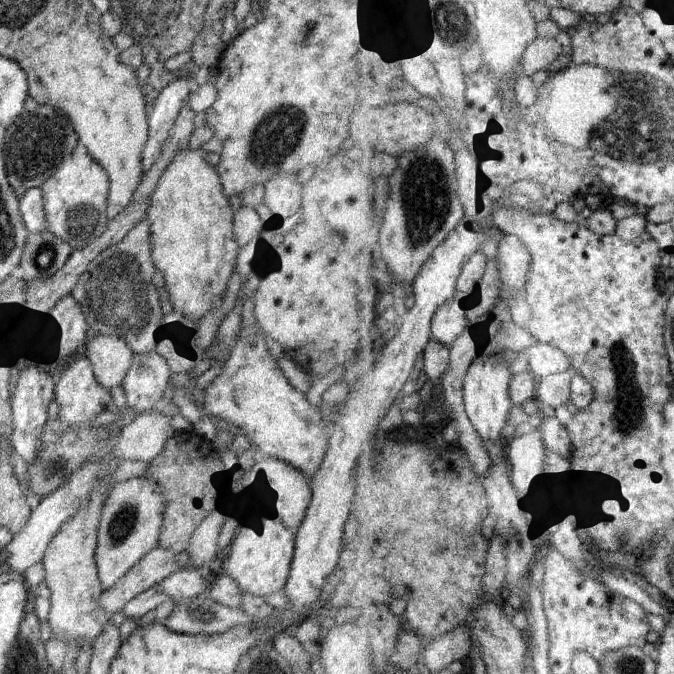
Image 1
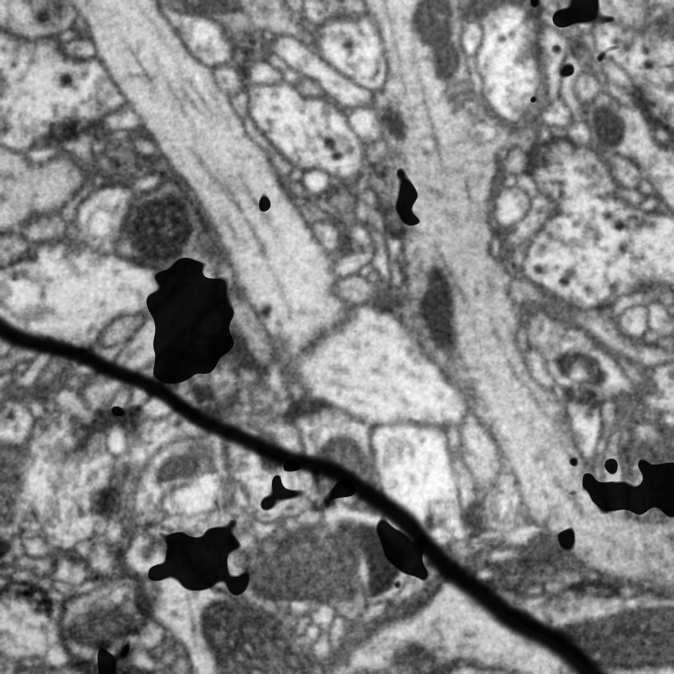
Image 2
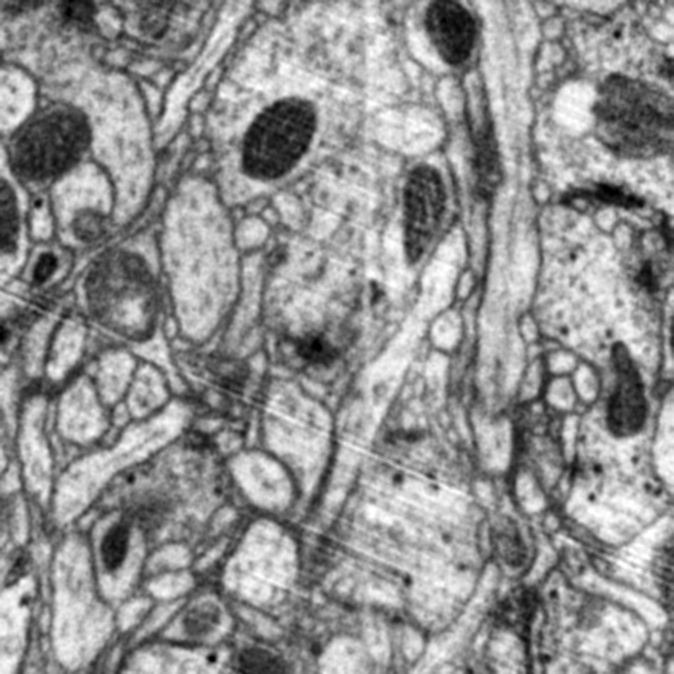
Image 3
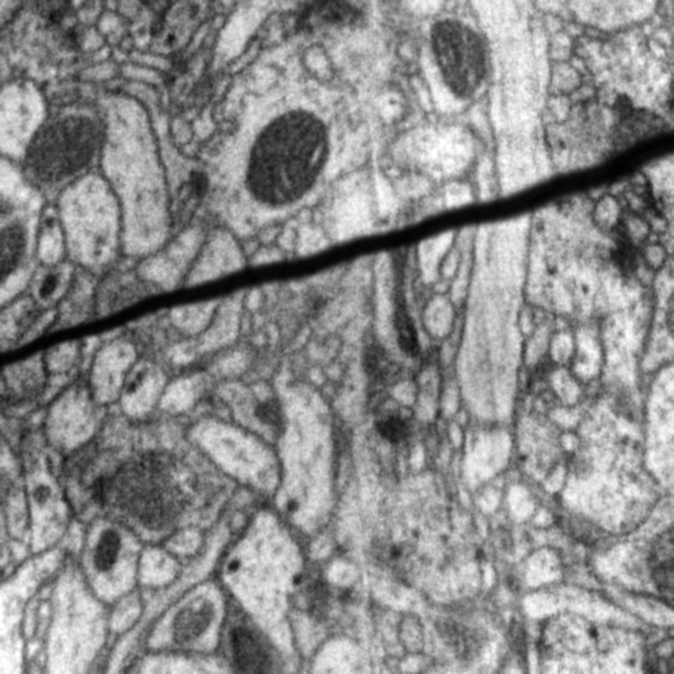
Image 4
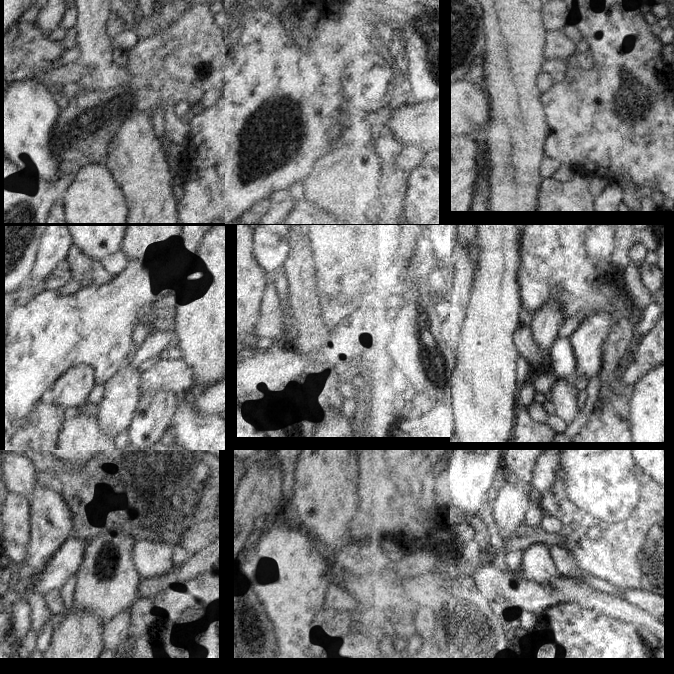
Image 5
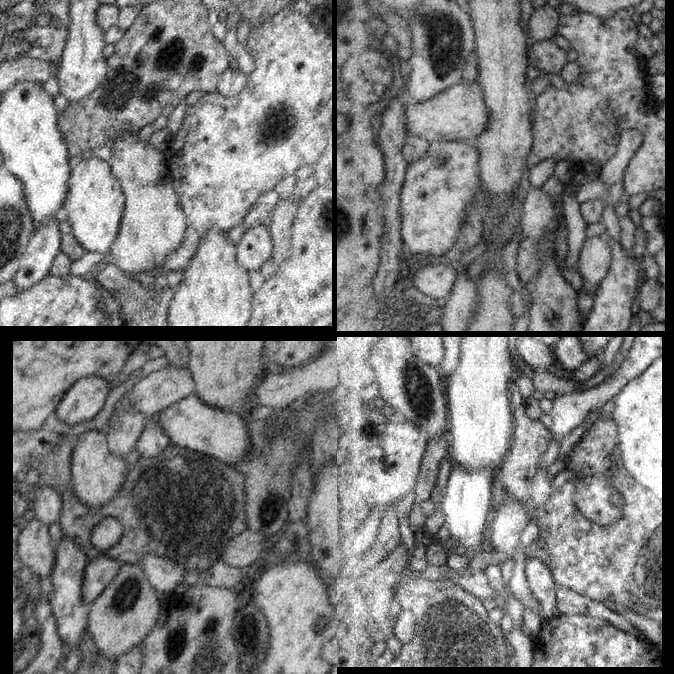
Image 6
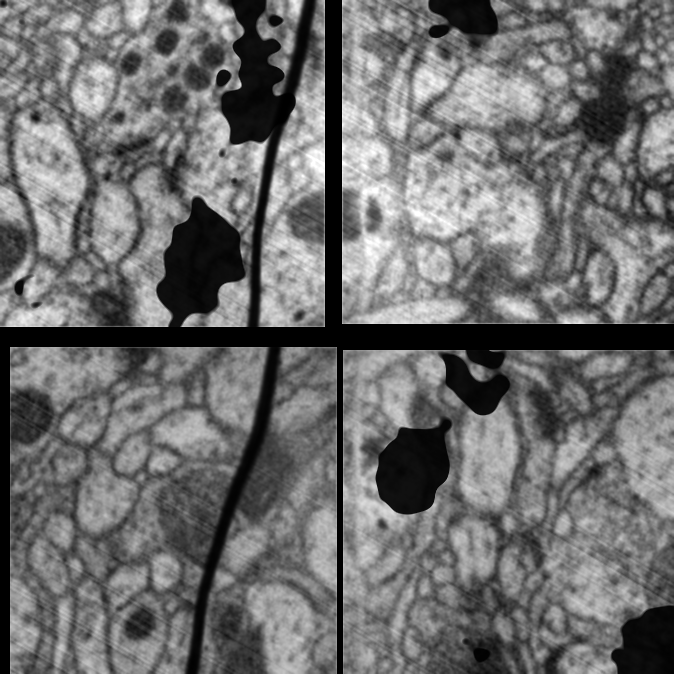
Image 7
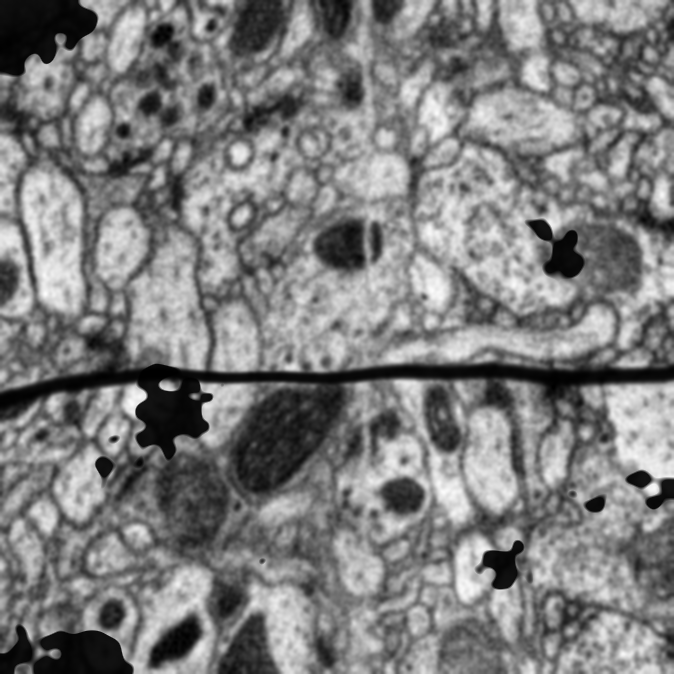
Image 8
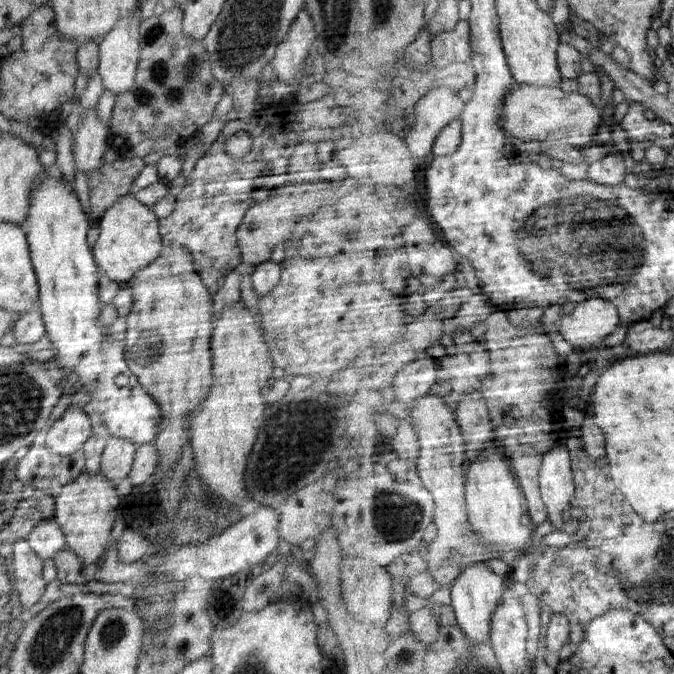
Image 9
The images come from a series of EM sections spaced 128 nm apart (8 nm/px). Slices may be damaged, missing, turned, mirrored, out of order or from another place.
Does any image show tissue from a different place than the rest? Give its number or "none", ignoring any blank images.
2

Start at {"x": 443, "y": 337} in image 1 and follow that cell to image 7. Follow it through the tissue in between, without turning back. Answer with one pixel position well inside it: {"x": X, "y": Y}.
{"x": 436, "y": 368}

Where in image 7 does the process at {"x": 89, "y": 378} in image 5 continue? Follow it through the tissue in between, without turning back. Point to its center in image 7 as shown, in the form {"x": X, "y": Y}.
{"x": 83, "y": 424}

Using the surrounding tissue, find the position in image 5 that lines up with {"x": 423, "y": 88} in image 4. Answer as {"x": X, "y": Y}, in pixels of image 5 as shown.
{"x": 404, "y": 65}

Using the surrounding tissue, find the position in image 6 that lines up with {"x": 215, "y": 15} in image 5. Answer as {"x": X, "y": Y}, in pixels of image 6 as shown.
{"x": 207, "y": 5}

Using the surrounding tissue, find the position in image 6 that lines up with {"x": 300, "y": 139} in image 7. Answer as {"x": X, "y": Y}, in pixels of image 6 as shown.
{"x": 321, "y": 141}

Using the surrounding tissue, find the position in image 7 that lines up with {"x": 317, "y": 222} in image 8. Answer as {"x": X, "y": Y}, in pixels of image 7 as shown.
{"x": 293, "y": 198}

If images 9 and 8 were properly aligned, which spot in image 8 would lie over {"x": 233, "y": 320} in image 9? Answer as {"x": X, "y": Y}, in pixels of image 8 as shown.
{"x": 234, "y": 332}

